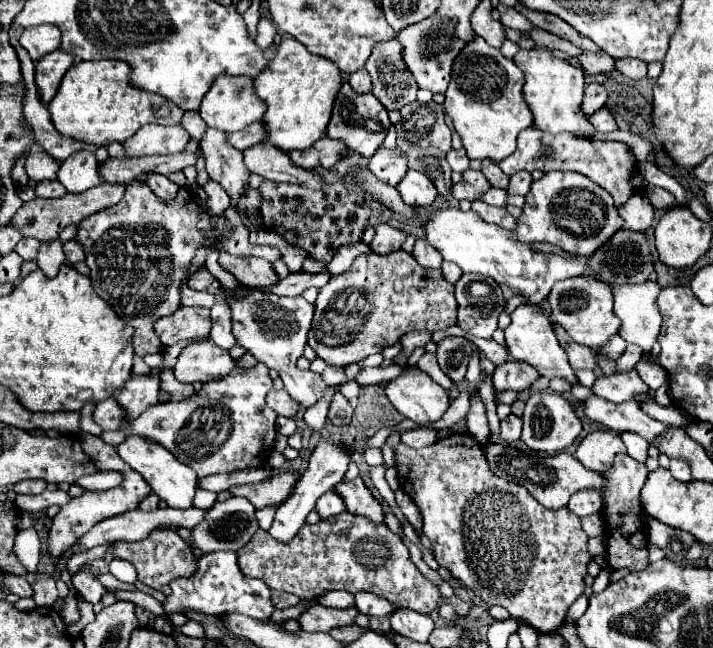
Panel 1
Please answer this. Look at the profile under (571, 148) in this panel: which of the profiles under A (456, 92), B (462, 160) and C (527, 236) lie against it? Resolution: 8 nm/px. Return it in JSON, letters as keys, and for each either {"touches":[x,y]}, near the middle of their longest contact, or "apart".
{"A":{"touches":[516,144]},"B":"apart","C":{"touches":[587,178]}}

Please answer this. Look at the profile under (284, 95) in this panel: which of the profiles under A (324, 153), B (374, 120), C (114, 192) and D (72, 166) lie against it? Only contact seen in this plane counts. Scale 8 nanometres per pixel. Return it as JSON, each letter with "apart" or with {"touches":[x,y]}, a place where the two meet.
{"A":{"touches":[308,146]},"B":{"touches":[332,108]},"C":"apart","D":"apart"}

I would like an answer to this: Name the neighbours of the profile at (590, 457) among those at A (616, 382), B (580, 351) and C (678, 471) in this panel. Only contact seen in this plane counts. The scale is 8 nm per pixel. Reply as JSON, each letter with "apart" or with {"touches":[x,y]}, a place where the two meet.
{"A":"apart","B":"apart","C":"apart"}

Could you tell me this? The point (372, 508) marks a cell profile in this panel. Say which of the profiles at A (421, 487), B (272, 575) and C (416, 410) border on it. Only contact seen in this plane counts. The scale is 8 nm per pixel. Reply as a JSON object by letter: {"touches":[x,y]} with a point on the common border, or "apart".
{"A":"apart","B":{"touches":[365,517]},"C":"apart"}

